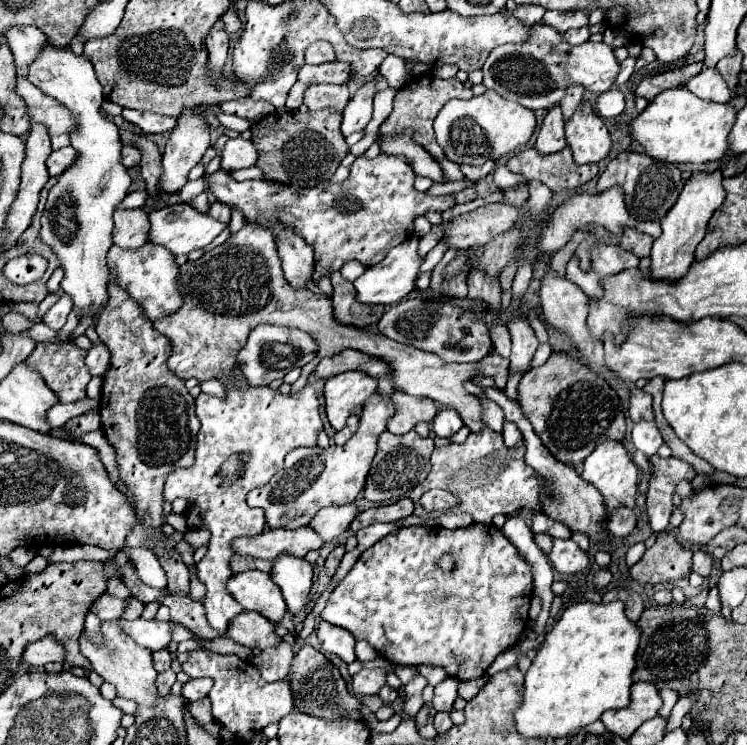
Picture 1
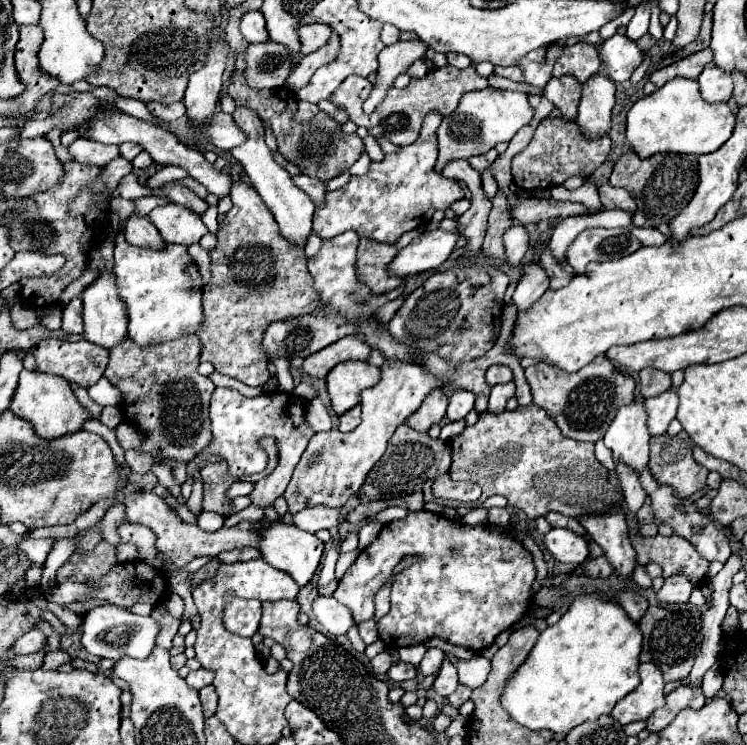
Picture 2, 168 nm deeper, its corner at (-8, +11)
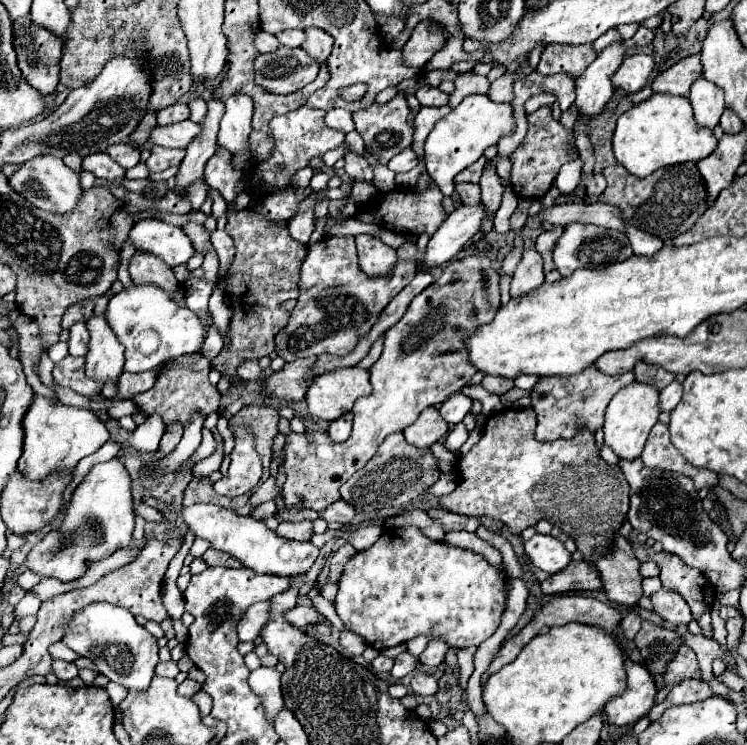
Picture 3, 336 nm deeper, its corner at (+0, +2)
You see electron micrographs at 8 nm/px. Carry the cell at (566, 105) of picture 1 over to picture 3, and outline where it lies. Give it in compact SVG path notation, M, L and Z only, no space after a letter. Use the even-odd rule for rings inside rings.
M546 46L536 70L544 76L564 72L578 78L594 62L594 58L596 52L592 46Z

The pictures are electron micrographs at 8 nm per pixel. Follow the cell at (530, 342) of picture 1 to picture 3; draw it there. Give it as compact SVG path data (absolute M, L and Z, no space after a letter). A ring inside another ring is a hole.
M524 250L512 278L510 296L520 298L532 294L538 286L544 284L544 270L542 270L542 258L536 250Z

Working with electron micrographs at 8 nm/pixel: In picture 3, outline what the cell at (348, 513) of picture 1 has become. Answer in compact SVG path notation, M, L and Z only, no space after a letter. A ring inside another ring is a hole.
M312 520L280 522L276 528L276 534L290 540L310 540L310 536L314 534L314 522Z

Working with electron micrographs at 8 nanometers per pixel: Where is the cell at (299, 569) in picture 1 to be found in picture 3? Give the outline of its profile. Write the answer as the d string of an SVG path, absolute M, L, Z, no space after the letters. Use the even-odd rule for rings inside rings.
M194 504L190 508L182 508L182 518L188 524L188 528L196 536L206 538L212 544L212 548L236 556L246 568L252 568L258 574L294 578L308 572L308 568L318 558L318 548L312 546L310 542L286 540L278 536L274 530L268 530L262 520L254 520L250 516L238 516L236 512L218 508L216 504Z

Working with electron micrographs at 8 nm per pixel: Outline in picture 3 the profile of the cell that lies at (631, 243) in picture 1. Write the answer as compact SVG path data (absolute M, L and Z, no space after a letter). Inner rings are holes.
M592 174L590 178L586 178L586 194L588 196L602 196L606 188L606 180L602 174Z

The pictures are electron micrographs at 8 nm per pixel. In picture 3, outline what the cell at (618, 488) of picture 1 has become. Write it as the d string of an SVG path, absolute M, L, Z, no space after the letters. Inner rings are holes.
M632 382L630 386L622 388L606 410L606 422L604 422L604 444L614 450L618 458L634 460L642 454L644 442L650 434L650 428L658 422L658 390L648 384Z

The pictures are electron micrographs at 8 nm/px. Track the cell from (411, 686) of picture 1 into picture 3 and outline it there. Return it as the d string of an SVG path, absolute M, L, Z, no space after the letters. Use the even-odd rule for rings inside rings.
M430 640L428 648L424 650L424 654L420 656L420 662L426 666L438 666L444 662L444 654L446 654L448 646L442 640Z

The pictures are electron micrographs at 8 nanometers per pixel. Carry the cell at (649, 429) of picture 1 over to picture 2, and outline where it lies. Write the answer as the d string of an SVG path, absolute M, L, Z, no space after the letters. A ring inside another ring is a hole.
M668 389L658 397L646 399L646 409L648 409L648 429L652 435L662 435L666 433L670 421L676 417L678 409L678 393Z

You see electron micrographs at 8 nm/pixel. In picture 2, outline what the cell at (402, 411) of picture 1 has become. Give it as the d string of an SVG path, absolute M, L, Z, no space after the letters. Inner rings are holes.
M434 389L434 393L430 393L430 397L420 405L416 413L408 417L406 423L416 431L426 433L434 423L442 421L442 417L446 415L446 407L448 407L448 397L440 389Z

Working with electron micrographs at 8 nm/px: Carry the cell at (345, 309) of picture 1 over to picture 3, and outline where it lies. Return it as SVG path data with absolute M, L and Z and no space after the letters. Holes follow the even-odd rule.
M370 234L356 236L356 248L358 248L358 264L360 270L368 276L386 276L396 264L396 250L380 242L378 238Z

